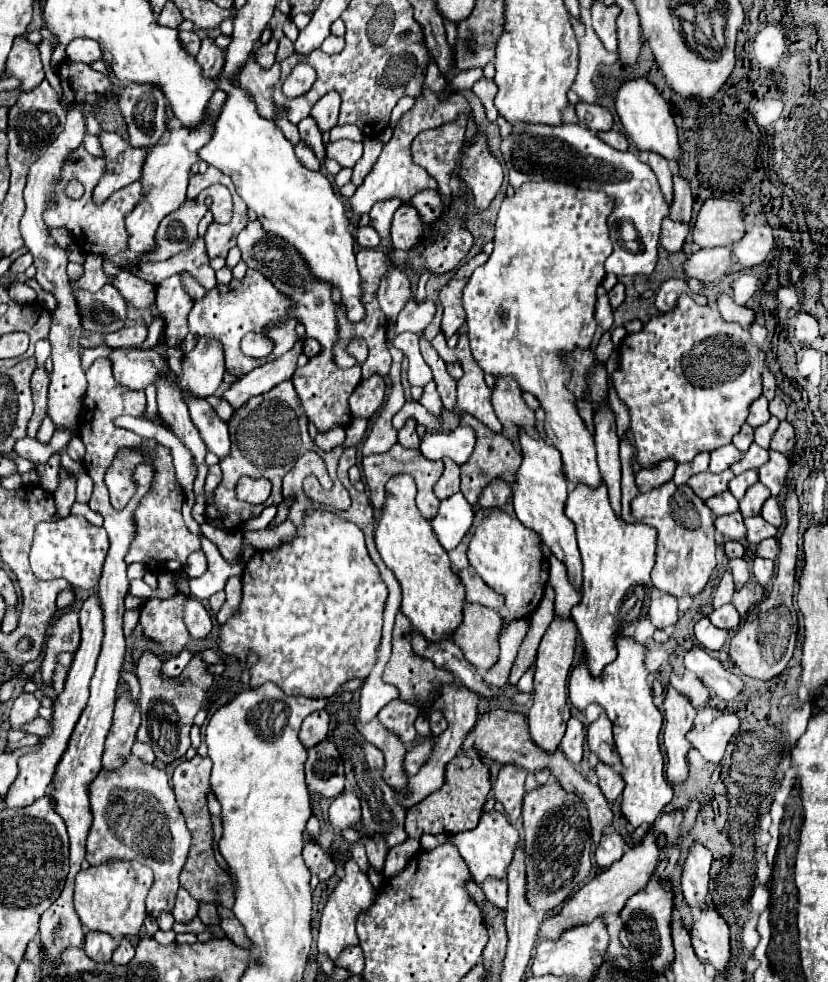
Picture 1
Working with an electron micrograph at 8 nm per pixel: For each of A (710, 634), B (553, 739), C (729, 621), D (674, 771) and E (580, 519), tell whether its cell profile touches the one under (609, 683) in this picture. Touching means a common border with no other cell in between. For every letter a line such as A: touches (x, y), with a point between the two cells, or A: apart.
A: apart
B: touches (566, 688)
C: apart
D: touches (664, 752)
E: touches (610, 661)

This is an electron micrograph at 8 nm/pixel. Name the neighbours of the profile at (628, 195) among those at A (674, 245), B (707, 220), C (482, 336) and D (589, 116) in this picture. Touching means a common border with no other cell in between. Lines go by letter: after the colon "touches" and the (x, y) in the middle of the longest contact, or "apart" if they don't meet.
A: touches (661, 230)
B: apart
C: touches (584, 189)
D: touches (587, 128)

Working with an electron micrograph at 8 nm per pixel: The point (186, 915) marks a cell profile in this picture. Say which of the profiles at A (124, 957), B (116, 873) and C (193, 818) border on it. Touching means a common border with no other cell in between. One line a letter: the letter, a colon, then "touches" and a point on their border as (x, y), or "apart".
A: apart
B: apart
C: touches (190, 894)

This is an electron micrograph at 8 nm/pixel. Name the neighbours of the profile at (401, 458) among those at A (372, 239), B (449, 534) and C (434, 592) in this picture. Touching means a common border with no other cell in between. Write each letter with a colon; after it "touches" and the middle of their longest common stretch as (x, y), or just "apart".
A: apart
B: touches (436, 511)
C: touches (415, 496)

